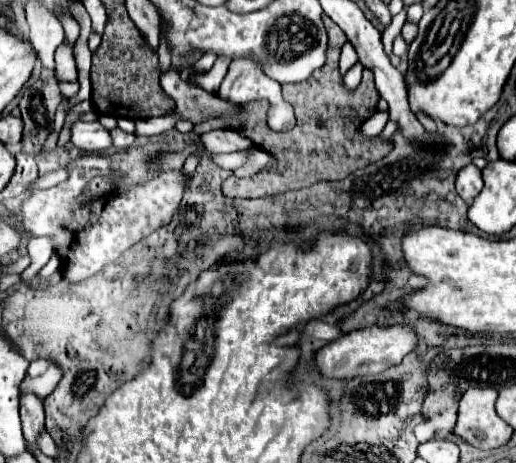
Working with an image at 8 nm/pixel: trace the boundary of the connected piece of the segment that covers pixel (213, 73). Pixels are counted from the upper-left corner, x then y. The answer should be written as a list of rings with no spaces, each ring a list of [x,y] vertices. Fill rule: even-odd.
[[[218,55],[214,67],[208,73],[204,73],[204,75],[198,77],[198,85],[202,89],[206,89],[208,93],[216,93],[218,91],[218,85],[222,83],[222,79],[224,79],[224,75],[228,71],[228,65],[230,65],[230,59],[224,57],[224,55]]]

